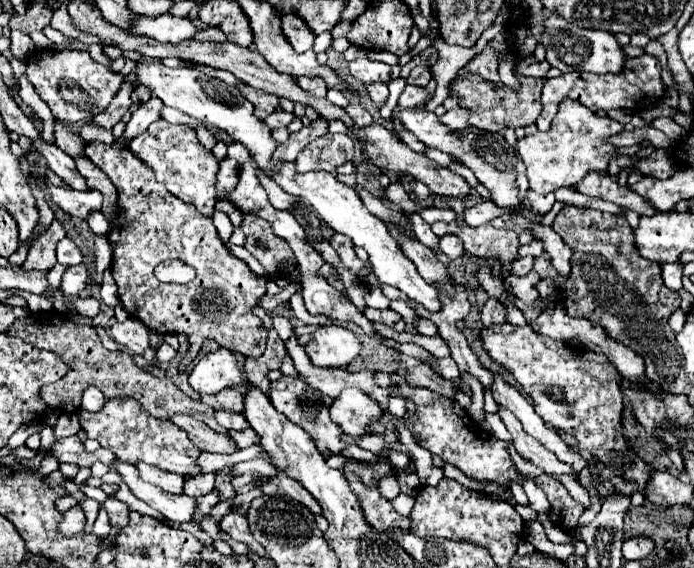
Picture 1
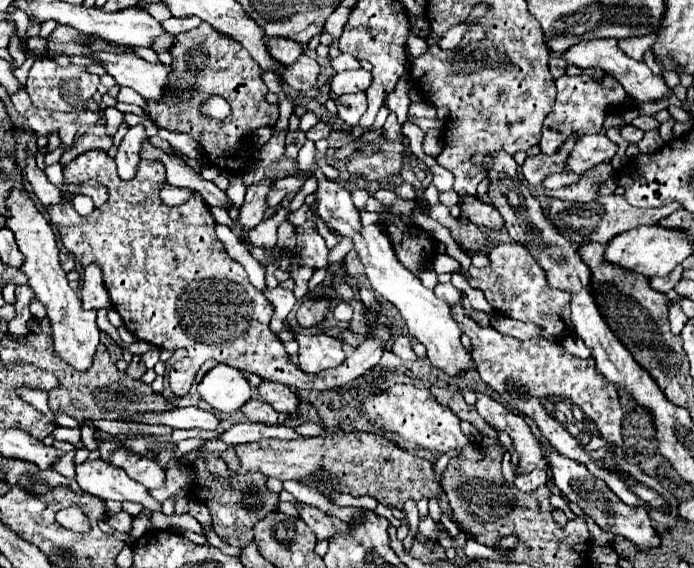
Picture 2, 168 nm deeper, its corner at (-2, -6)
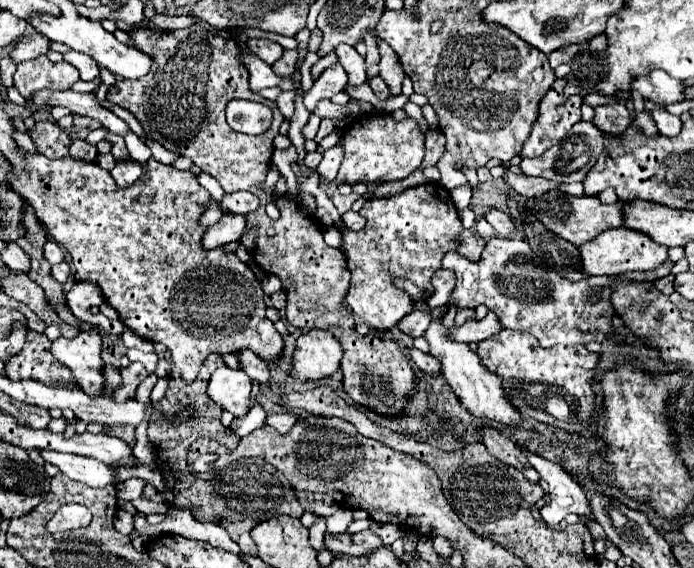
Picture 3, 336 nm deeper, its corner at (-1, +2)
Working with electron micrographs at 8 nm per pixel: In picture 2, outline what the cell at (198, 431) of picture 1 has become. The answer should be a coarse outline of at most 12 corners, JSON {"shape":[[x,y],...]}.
{"shape":[[369,432],[237,444],[237,472],[301,480],[403,508],[447,496],[429,460]]}

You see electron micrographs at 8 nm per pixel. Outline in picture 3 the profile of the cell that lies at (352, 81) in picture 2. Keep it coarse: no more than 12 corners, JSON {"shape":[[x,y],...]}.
{"shape":[[340,64],[326,68],[304,94],[312,112],[316,102],[344,90],[348,76]]}

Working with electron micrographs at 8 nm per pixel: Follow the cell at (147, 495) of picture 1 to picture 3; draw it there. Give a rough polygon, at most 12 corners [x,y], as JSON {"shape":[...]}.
{"shape":[[40,452],[68,478],[90,488],[116,484],[104,462],[60,452]]}

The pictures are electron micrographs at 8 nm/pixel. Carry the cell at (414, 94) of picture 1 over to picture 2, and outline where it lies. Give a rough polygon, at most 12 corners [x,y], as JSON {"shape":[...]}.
{"shape":[[397,82],[387,96],[387,108],[397,114],[399,124],[409,118],[409,86]]}

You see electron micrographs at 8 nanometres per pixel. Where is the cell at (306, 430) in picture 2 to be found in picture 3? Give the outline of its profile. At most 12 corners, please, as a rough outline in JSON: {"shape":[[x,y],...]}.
{"shape":[[287,412],[273,413],[266,422],[284,435],[298,417]]}

